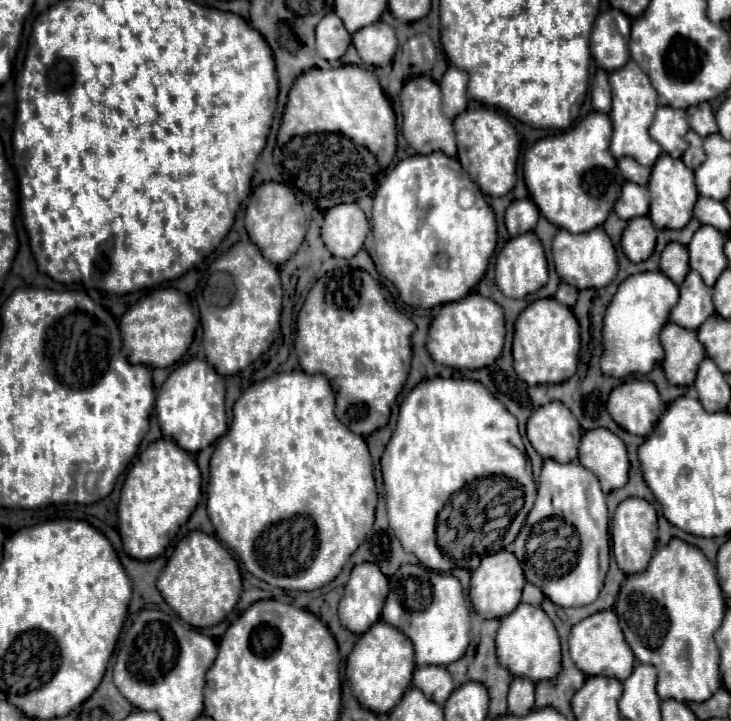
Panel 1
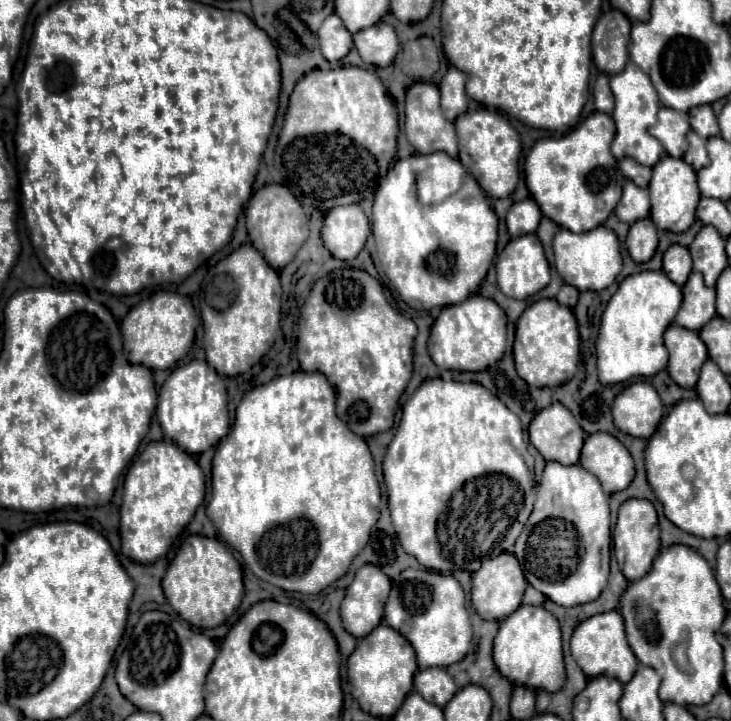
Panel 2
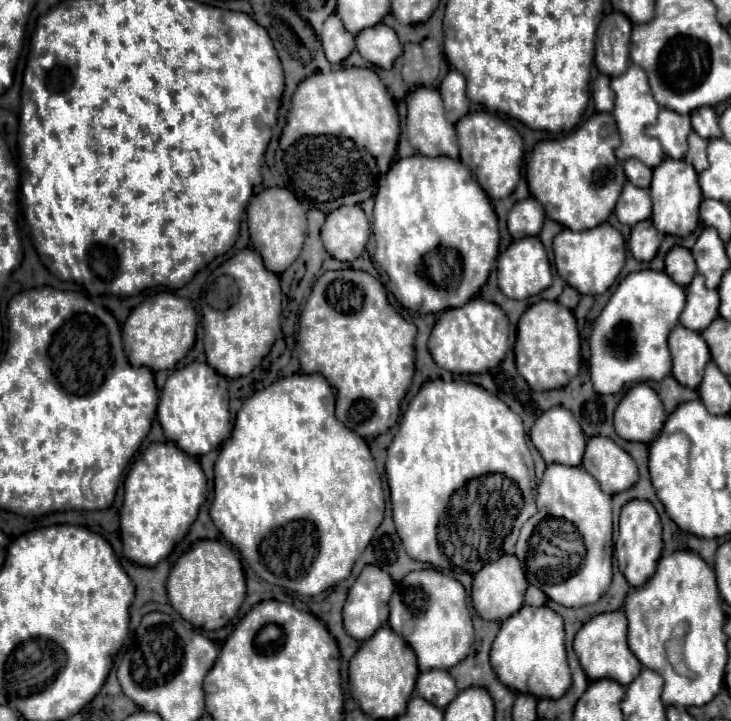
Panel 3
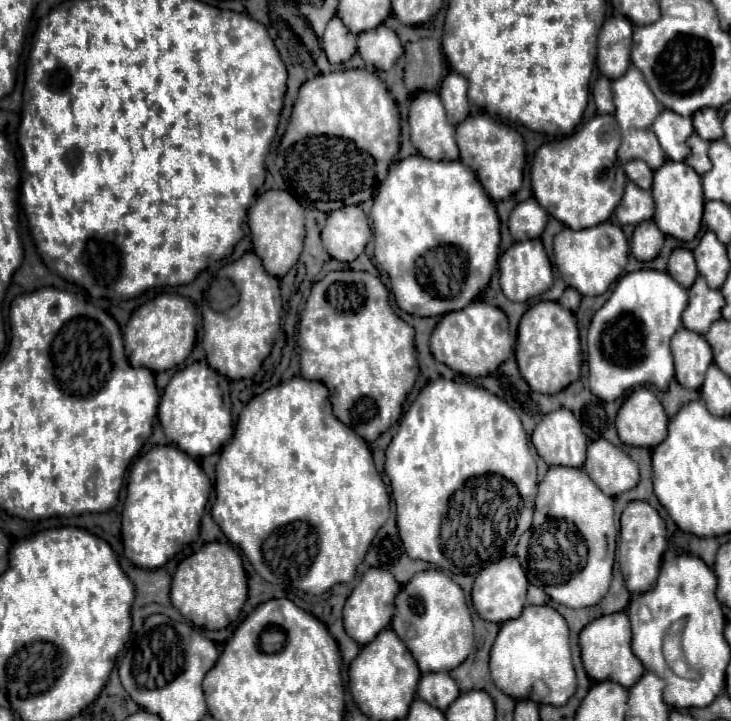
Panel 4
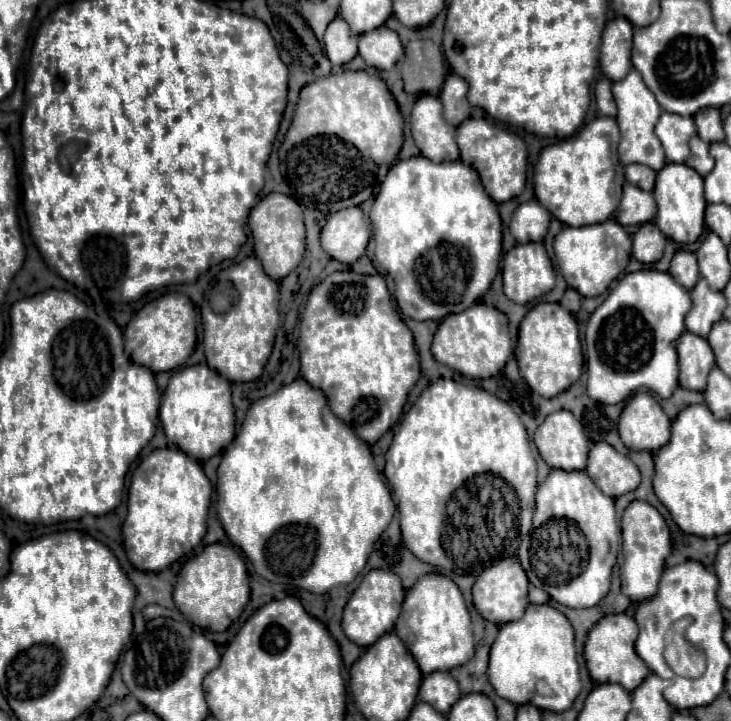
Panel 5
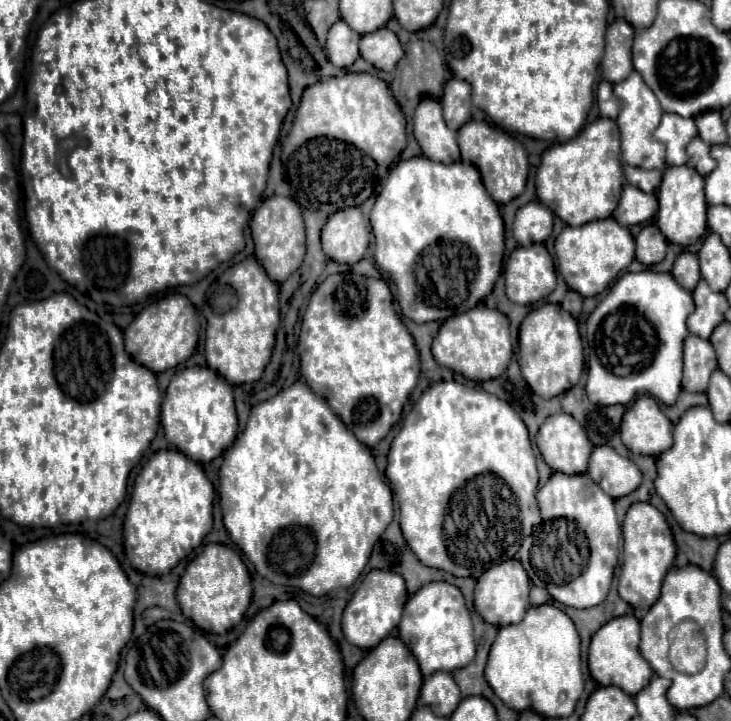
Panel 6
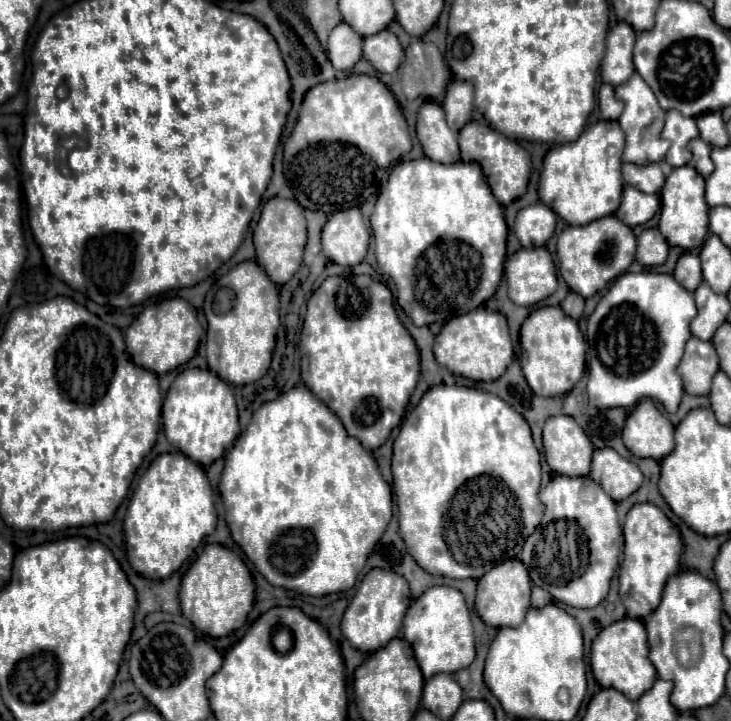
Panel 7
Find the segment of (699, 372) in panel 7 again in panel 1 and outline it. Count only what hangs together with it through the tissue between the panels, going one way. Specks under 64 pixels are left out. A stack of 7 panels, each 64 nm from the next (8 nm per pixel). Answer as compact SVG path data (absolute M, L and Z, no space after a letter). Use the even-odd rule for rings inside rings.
M668 322L660 334L660 342L666 352L662 368L668 382L676 386L694 384L698 366L706 358L704 346L700 344L696 332Z

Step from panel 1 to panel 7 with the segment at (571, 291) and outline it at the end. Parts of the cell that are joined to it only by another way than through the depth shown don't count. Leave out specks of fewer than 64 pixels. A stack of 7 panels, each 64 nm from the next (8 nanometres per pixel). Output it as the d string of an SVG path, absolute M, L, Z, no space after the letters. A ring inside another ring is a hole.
M570 292L566 296L566 300L562 302L562 308L564 308L564 312L568 316L572 316L574 320L578 320L582 316L582 310L584 310L584 298L580 294L576 294L576 292Z

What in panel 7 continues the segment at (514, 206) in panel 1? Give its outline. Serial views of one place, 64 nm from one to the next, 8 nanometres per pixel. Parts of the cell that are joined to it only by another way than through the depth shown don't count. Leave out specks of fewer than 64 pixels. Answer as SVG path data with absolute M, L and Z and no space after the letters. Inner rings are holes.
M542 202L522 208L516 216L514 234L524 248L544 246L556 230L556 214Z

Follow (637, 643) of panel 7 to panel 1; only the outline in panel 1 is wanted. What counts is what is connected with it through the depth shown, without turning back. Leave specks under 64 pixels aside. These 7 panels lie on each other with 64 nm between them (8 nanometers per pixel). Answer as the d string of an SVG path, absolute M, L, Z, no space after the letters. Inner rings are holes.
M614 610L592 614L580 624L576 624L576 628L572 628L568 636L568 644L570 644L572 660L586 676L612 676L622 682L632 674L636 658L622 634L622 628Z

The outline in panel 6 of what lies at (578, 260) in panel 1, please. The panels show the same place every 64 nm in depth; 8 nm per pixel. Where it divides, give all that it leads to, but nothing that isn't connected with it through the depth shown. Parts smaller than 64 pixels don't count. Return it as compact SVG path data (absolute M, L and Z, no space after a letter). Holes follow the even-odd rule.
M614 218L594 220L578 228L566 226L558 234L554 248L562 278L572 290L576 290L584 298L604 292L608 284L616 280L618 274L626 270L634 260L634 238L630 230L626 226L620 226Z

